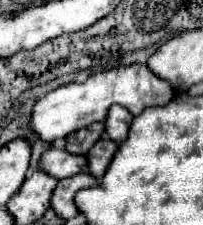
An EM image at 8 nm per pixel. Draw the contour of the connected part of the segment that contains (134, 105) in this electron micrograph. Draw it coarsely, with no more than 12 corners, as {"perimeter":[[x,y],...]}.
{"perimeter":[[147,64],[95,72],[33,106],[31,128],[53,142],[113,104],[137,116],[177,92]]}

